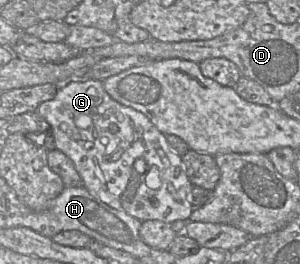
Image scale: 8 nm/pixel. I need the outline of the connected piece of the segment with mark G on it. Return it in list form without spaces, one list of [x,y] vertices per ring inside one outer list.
[[[87,80],[84,82],[71,81],[65,82],[58,86],[57,94],[54,99],[41,103],[37,109],[39,115],[46,120],[53,130],[55,148],[63,152],[69,157],[78,173],[80,174],[83,186],[94,196],[109,205],[110,207],[124,211],[130,216],[144,222],[149,220],[159,220],[168,224],[172,224],[176,220],[189,220],[192,211],[194,210],[190,195],[193,188],[187,174],[184,163],[181,157],[175,153],[167,142],[166,135],[160,132],[156,126],[144,115],[131,107],[124,106],[105,91],[101,80]]]

